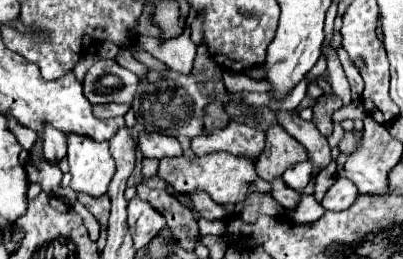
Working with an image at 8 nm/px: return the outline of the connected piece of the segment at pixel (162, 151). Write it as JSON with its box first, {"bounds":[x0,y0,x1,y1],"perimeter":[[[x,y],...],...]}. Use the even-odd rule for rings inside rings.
{"bounds":[139,132,183,158],"perimeter":[[[145,132],[139,136],[139,150],[145,158],[173,158],[173,156],[183,156],[181,144],[177,138],[163,136],[157,132]]]}

